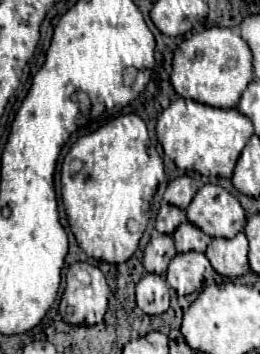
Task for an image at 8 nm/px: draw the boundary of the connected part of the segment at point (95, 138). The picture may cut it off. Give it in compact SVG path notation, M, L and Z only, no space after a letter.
M122 114L100 126L96 132L80 136L62 164L62 202L68 224L86 256L110 264L126 262L138 248L138 242L150 220L150 202L156 194L158 182L164 178L164 164L150 144L146 124L136 114Z

